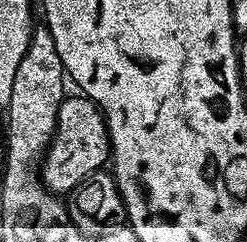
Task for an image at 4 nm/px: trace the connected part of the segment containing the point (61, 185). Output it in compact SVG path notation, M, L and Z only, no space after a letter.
M82 93L68 94L57 113L57 125L51 143L41 160L41 182L52 193L70 193L89 173L100 170L108 162L111 153L111 134L107 132L107 120L99 112L92 99Z

